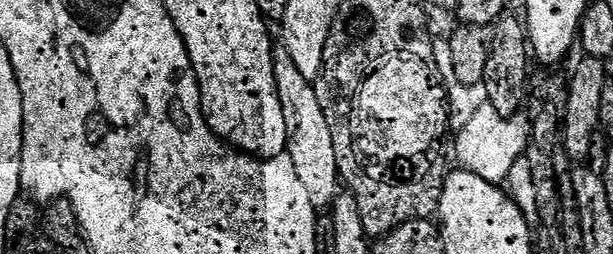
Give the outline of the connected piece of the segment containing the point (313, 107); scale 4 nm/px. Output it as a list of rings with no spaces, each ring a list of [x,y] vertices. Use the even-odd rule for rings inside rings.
[[[283,55],[275,62],[275,86],[285,115],[287,132],[285,152],[293,159],[293,167],[297,167],[297,175],[305,191],[309,191],[309,199],[313,204],[316,207],[330,206],[333,202],[333,191],[341,189],[341,182],[332,132],[329,131],[328,120],[325,119],[325,114],[317,101],[313,84],[297,71],[290,57]]]

